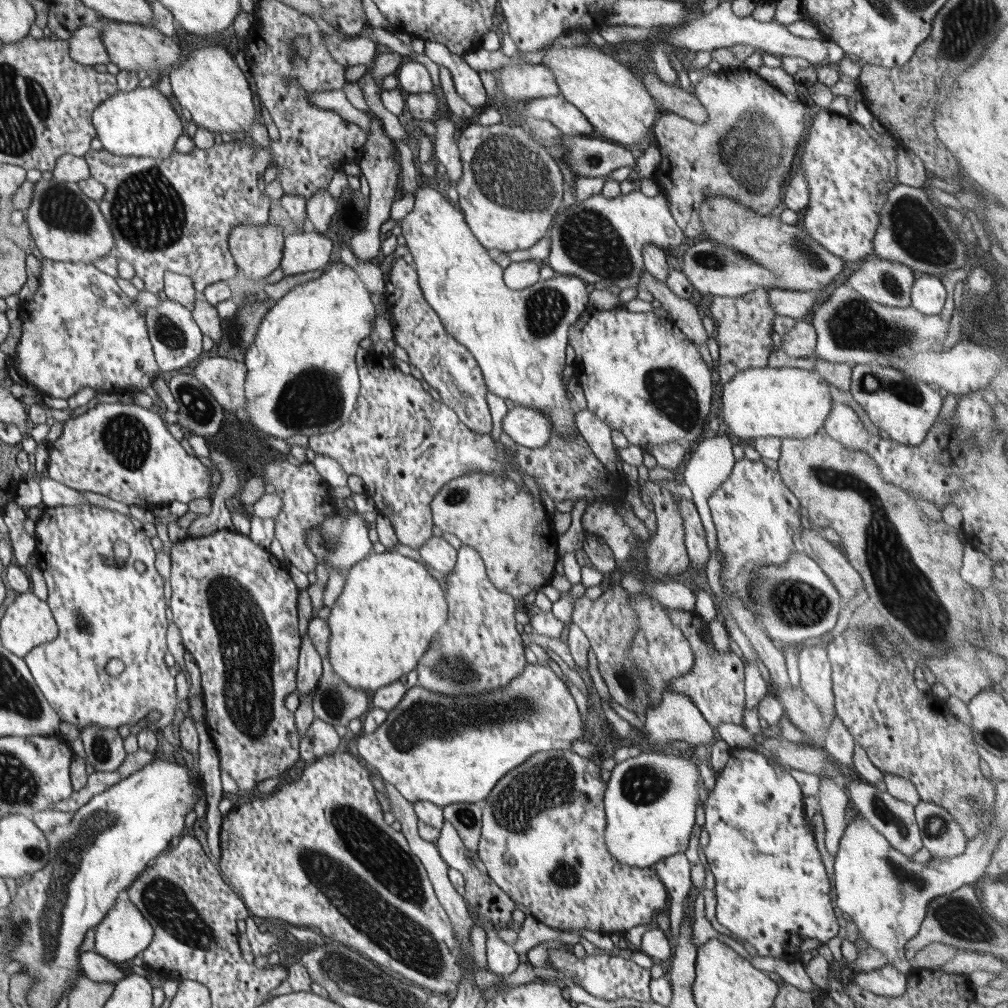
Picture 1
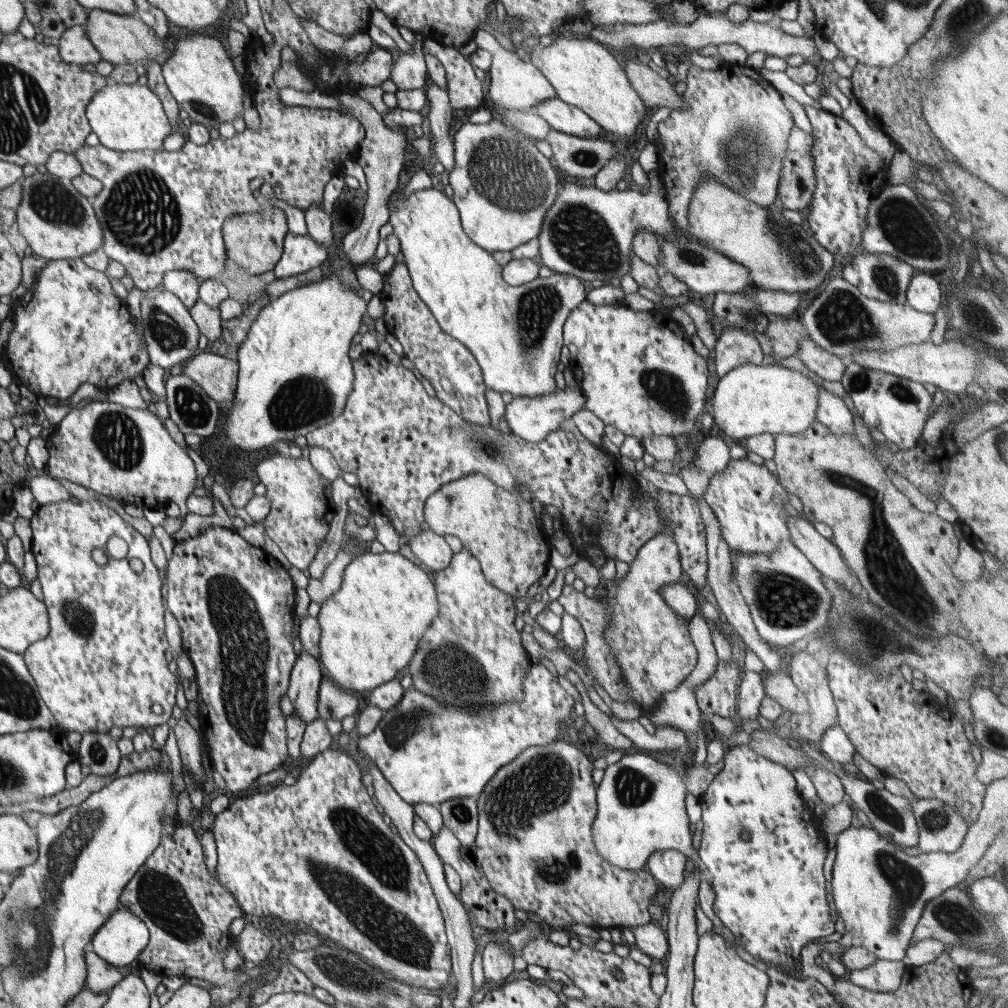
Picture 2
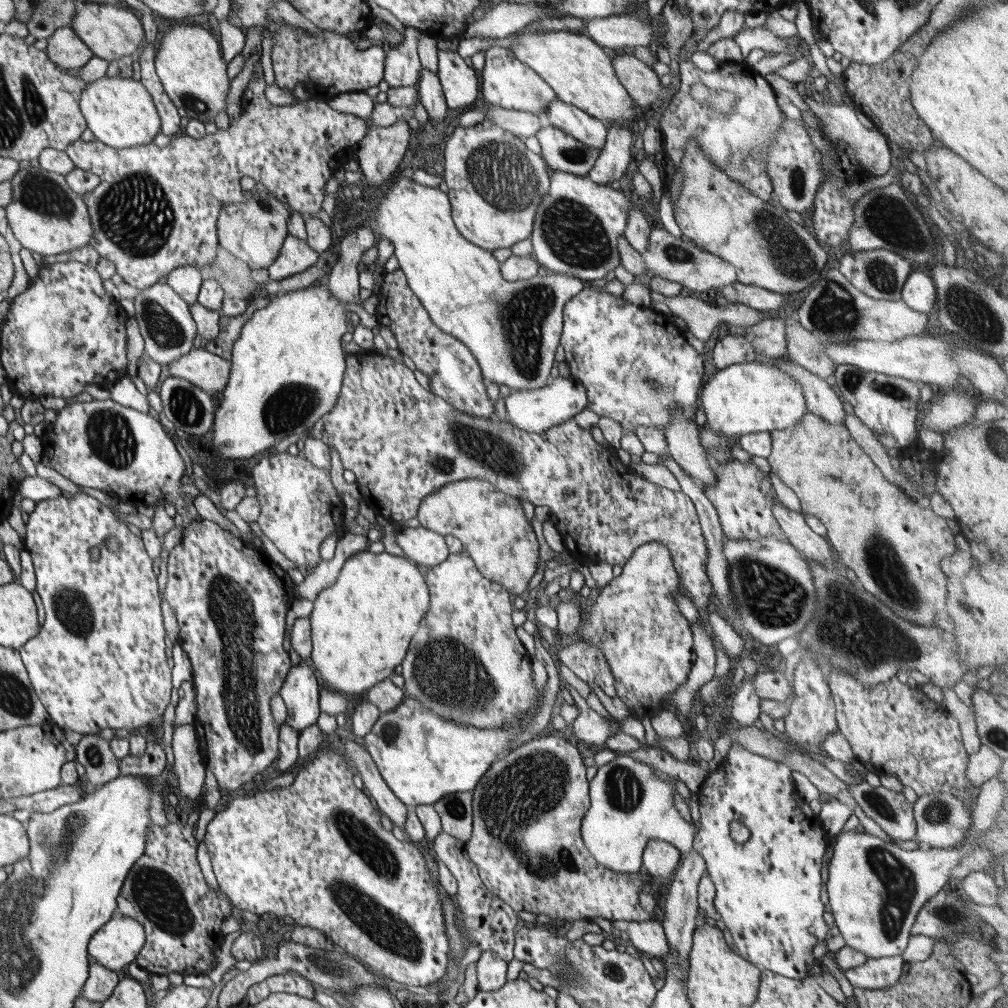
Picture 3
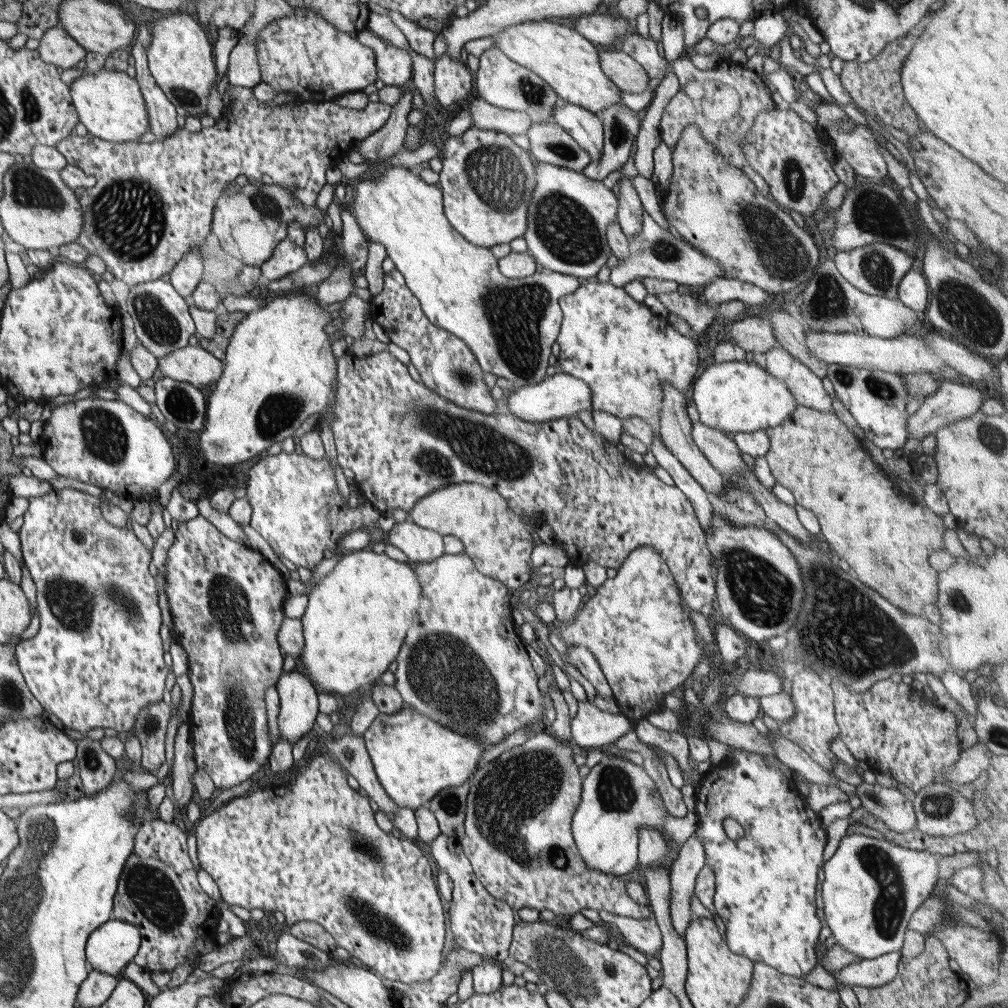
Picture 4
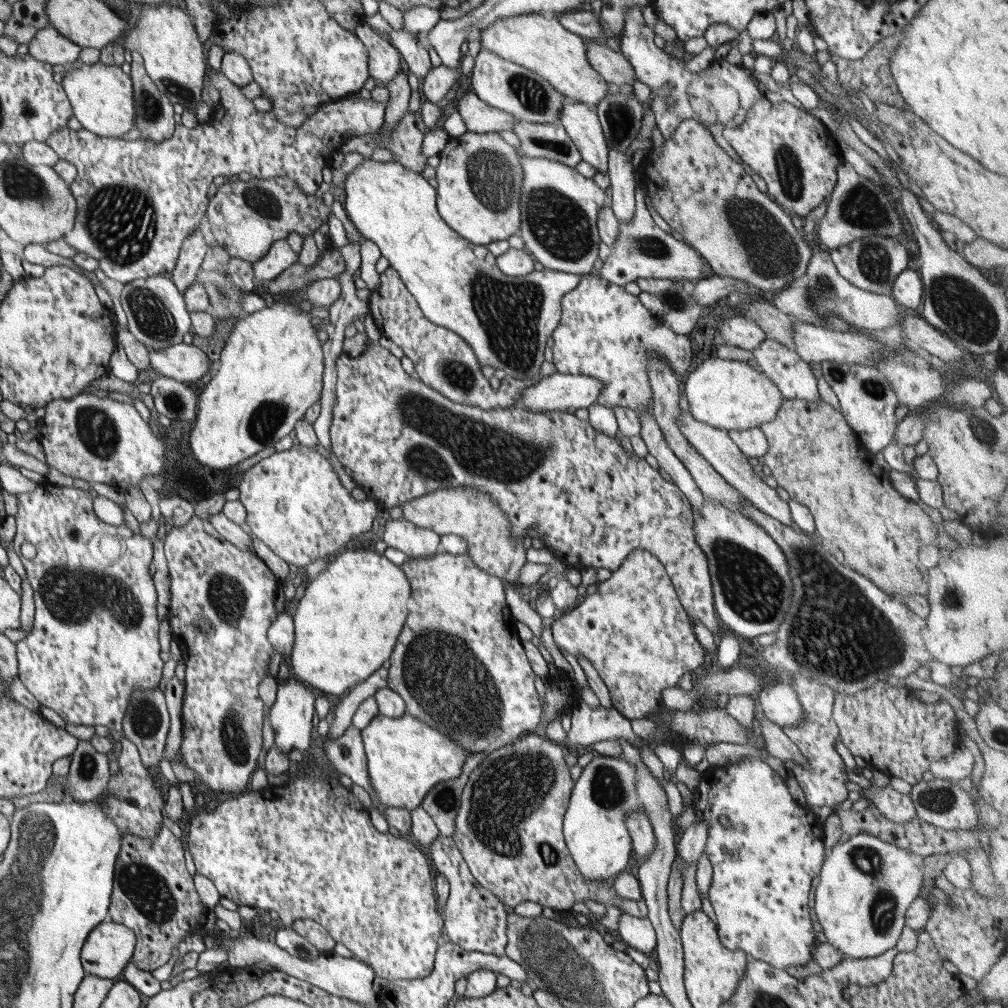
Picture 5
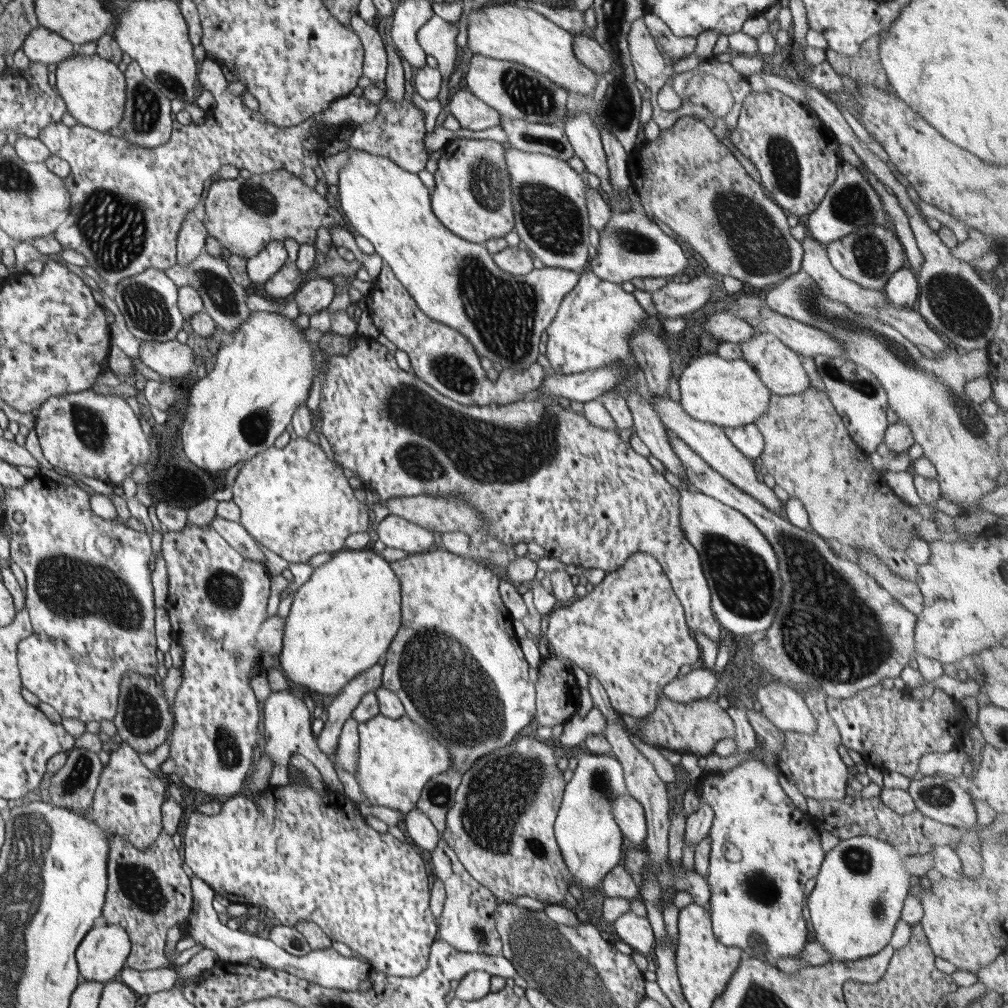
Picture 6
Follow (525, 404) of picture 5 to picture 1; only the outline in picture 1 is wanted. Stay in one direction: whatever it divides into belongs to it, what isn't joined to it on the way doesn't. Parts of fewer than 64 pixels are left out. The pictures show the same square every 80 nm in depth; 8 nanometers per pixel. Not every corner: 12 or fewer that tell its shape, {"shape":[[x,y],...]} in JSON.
{"shape":[[519,404],[502,430],[515,444],[544,446],[553,432],[549,416]]}

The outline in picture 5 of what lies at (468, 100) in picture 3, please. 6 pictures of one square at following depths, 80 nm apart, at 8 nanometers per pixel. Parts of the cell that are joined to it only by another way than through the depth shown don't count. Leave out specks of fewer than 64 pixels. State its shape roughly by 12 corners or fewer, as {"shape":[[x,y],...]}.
{"shape":[[433,67],[420,82],[422,99],[436,103],[459,88],[459,68]]}

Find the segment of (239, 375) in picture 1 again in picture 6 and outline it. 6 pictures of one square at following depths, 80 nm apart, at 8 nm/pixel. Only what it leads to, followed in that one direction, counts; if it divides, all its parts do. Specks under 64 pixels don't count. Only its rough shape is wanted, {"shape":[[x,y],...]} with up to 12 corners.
{"shape":[[176,339],[140,341],[140,358],[168,379],[196,370],[197,354]]}

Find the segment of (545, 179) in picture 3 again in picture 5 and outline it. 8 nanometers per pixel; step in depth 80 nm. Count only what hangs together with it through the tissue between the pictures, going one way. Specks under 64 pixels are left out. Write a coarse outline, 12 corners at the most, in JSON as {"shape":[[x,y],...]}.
{"shape":[[496,132],[438,154],[436,210],[469,243],[521,230],[524,175]]}

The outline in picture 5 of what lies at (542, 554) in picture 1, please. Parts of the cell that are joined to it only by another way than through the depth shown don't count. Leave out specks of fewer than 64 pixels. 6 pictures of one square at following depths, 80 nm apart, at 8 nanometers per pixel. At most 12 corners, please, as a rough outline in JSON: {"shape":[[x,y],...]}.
{"shape":[[472,487],[399,506],[404,519],[468,543],[477,568],[518,583],[524,540]]}

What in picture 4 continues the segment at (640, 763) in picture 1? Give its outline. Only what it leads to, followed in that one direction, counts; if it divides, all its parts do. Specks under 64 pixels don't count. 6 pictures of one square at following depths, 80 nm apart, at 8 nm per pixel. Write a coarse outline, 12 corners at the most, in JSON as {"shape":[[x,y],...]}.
{"shape":[[604,757],[572,817],[580,856],[613,875],[640,867],[640,829],[678,847],[672,816],[644,767]]}

